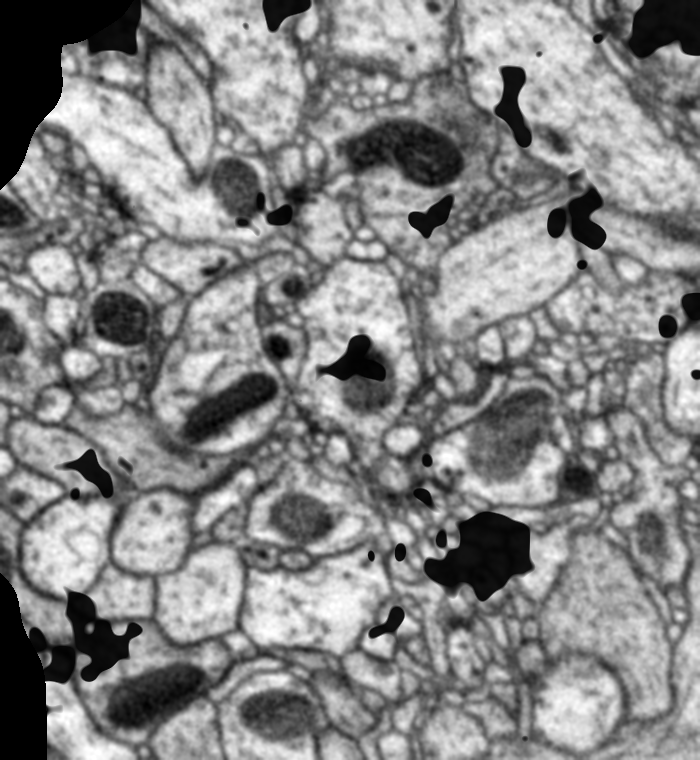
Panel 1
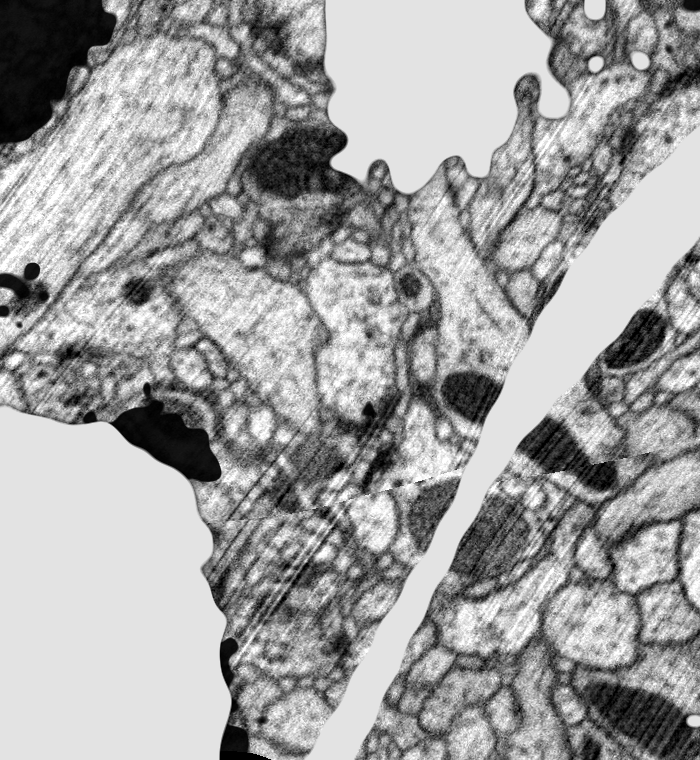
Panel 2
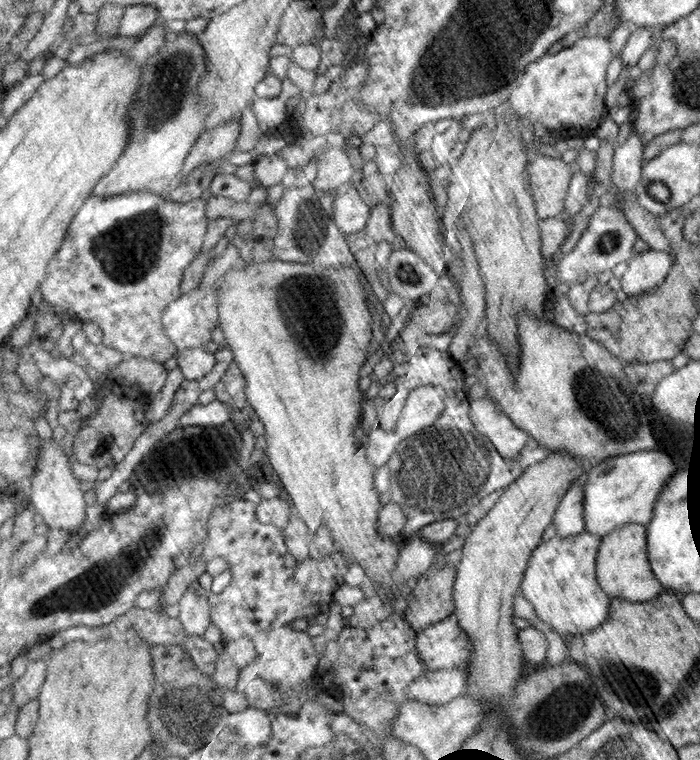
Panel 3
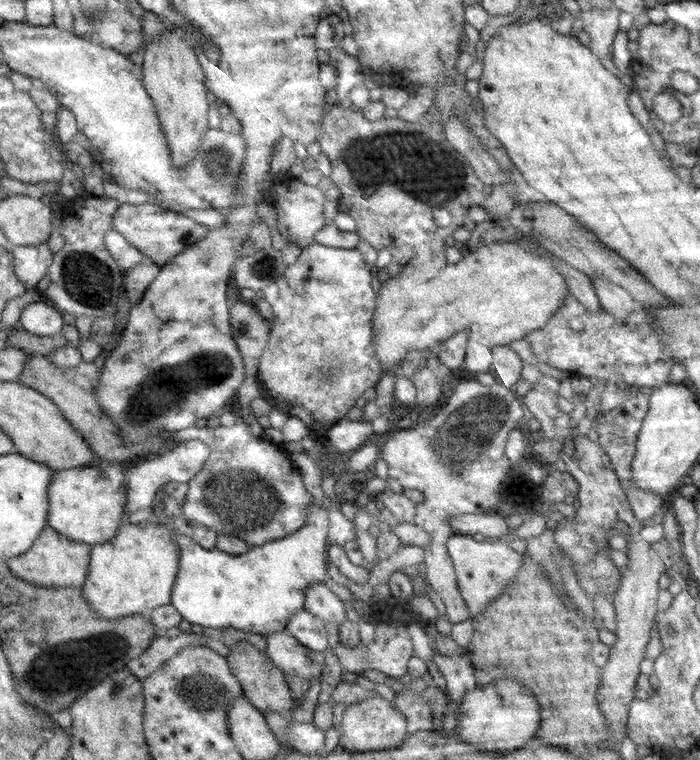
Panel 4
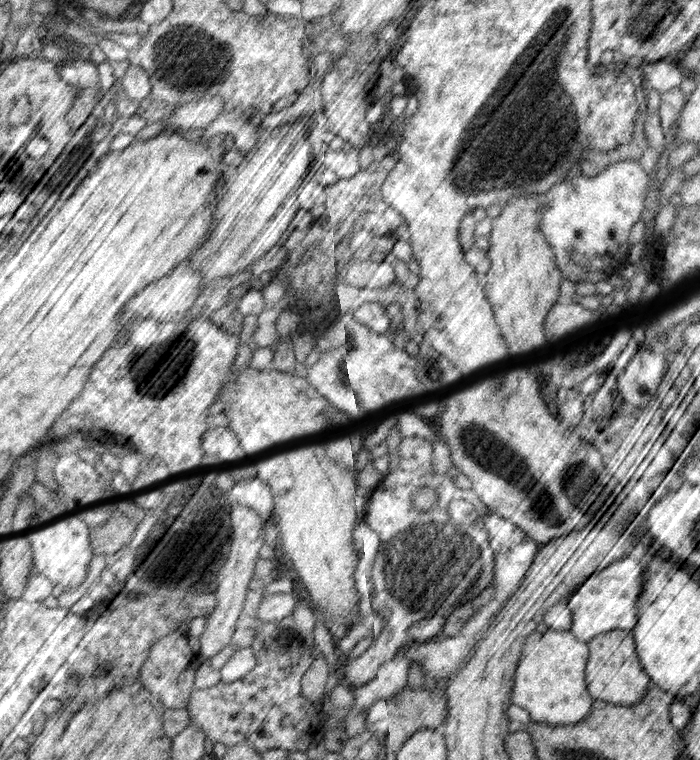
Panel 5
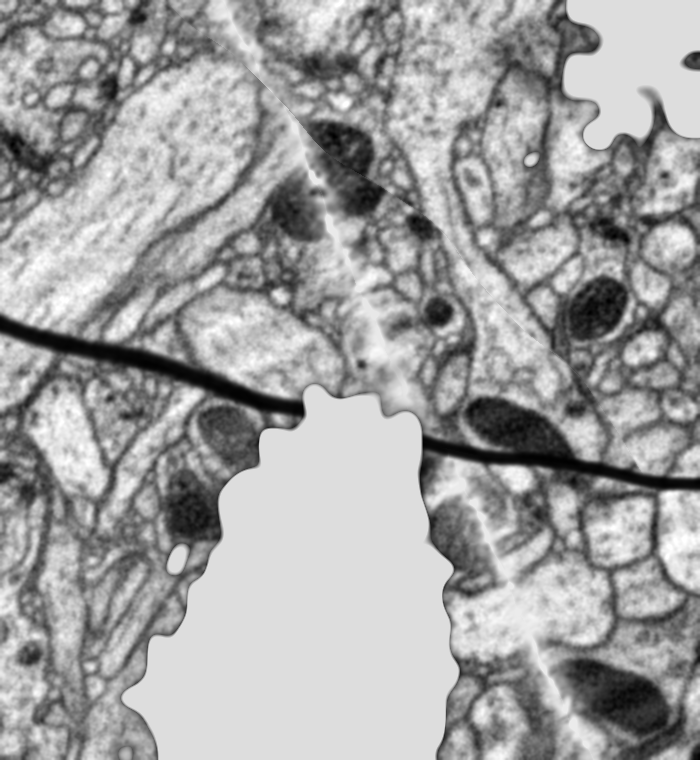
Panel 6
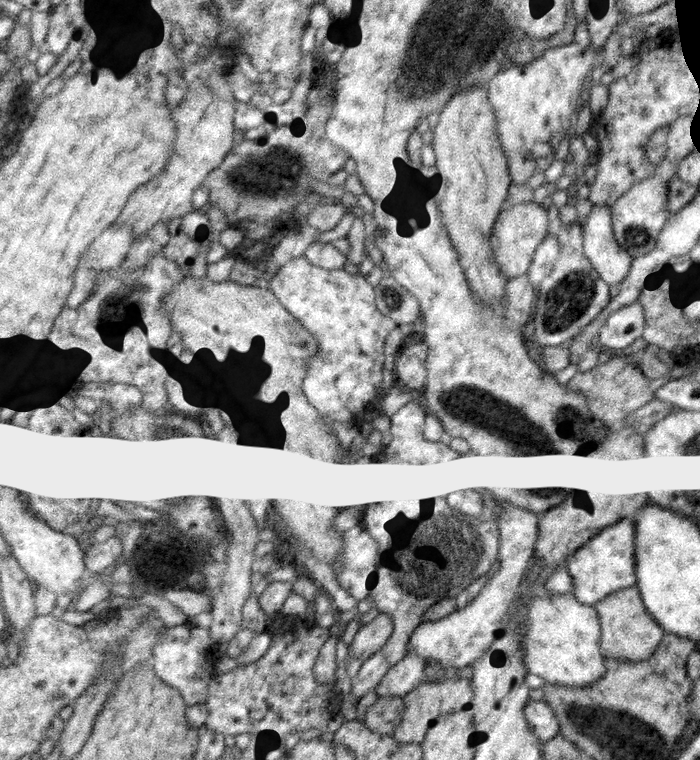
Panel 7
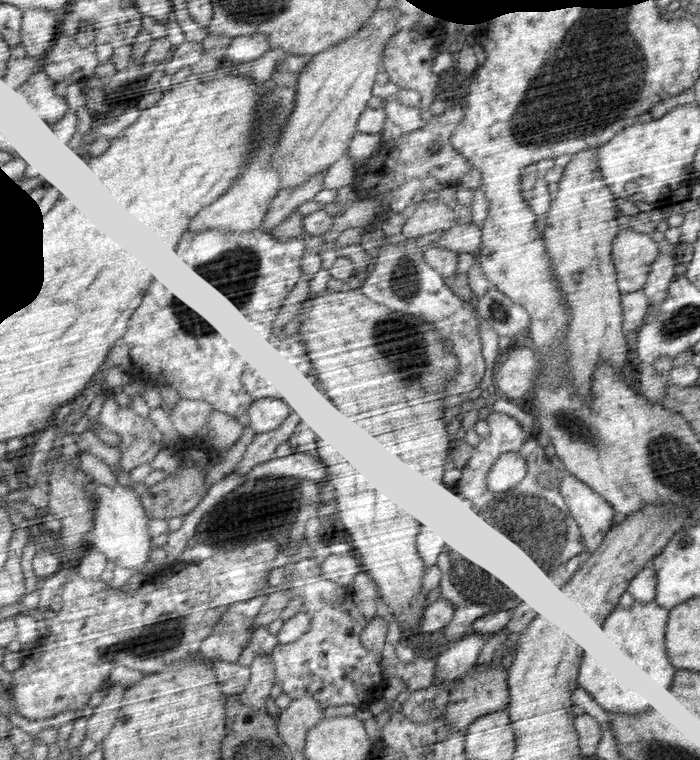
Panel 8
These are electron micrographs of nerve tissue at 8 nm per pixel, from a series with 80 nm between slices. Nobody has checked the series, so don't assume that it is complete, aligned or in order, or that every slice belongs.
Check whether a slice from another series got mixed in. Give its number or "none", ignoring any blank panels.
none

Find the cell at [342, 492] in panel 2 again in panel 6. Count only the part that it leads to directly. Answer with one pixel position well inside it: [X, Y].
[488, 626]

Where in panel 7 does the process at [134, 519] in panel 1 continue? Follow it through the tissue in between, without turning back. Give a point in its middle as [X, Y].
[606, 563]

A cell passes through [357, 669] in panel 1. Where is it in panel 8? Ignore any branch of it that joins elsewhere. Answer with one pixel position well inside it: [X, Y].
[455, 662]

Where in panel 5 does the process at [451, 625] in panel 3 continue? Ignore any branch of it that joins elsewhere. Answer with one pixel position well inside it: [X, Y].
[423, 758]

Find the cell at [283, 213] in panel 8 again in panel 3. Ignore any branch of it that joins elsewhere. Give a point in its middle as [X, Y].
[216, 144]

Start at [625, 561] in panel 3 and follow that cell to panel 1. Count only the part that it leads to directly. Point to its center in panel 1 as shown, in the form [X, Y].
[117, 595]

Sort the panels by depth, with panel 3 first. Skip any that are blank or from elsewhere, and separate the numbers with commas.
3, 8, 5, 7, 2, 6, 4, 1

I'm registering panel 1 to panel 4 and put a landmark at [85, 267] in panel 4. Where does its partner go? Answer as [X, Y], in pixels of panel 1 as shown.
[114, 305]

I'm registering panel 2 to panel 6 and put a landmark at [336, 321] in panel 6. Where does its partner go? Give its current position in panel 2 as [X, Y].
[305, 279]

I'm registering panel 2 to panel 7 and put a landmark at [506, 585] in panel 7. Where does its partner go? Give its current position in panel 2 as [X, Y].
[552, 572]

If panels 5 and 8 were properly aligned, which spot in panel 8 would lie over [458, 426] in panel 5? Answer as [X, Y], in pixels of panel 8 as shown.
[542, 404]

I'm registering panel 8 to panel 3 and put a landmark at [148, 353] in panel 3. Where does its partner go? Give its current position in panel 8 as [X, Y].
[223, 405]

